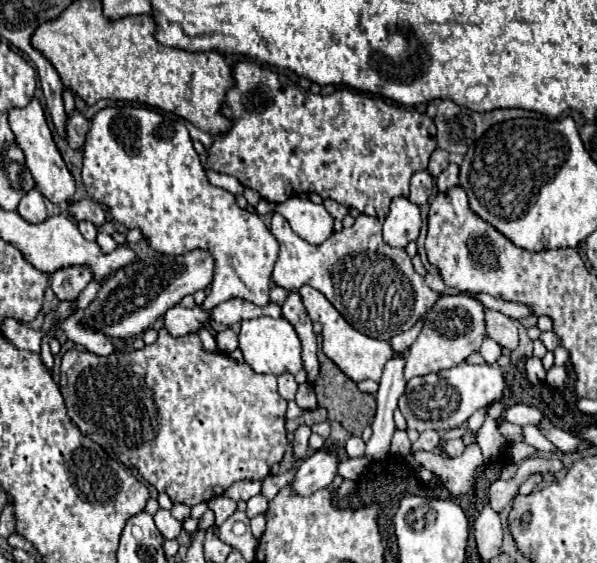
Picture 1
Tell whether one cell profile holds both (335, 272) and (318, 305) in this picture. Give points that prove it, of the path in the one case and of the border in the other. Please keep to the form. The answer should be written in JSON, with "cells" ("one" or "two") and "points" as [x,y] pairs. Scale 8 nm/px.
{"cells":"two","points":[[298,292],[302,285],[311,285],[328,298],[328,301],[334,305],[340,312],[340,315],[356,331],[374,339],[389,341]]}

